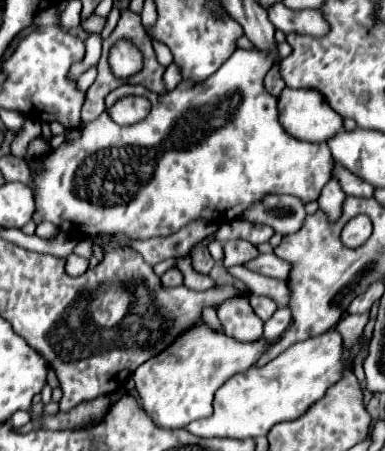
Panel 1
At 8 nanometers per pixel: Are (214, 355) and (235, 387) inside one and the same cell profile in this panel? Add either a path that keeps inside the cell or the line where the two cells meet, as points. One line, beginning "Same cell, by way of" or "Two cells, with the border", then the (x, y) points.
Two cells, with the border (184, 429), (189, 423), (212, 415), (214, 411), (214, 396), (219, 387), (222, 387), (227, 382), (227, 379), (241, 371), (246, 371), (256, 366)

